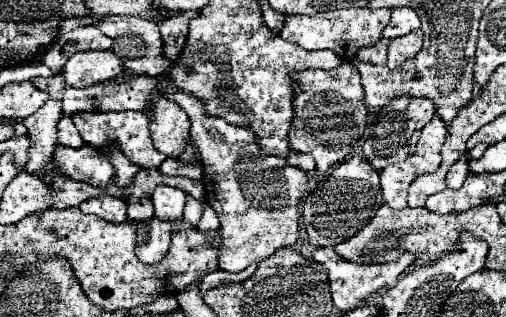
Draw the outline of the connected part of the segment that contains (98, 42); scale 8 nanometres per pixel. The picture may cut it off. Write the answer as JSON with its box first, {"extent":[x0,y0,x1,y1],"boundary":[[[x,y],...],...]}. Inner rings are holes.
{"extent":[43,26,111,74],"boundary":[[[79,26],[71,32],[63,32],[57,42],[53,42],[53,48],[45,54],[43,62],[55,70],[53,74],[61,74],[59,70],[63,70],[63,64],[71,54],[83,50],[107,50],[111,44],[111,38],[107,38],[97,26]]]}

